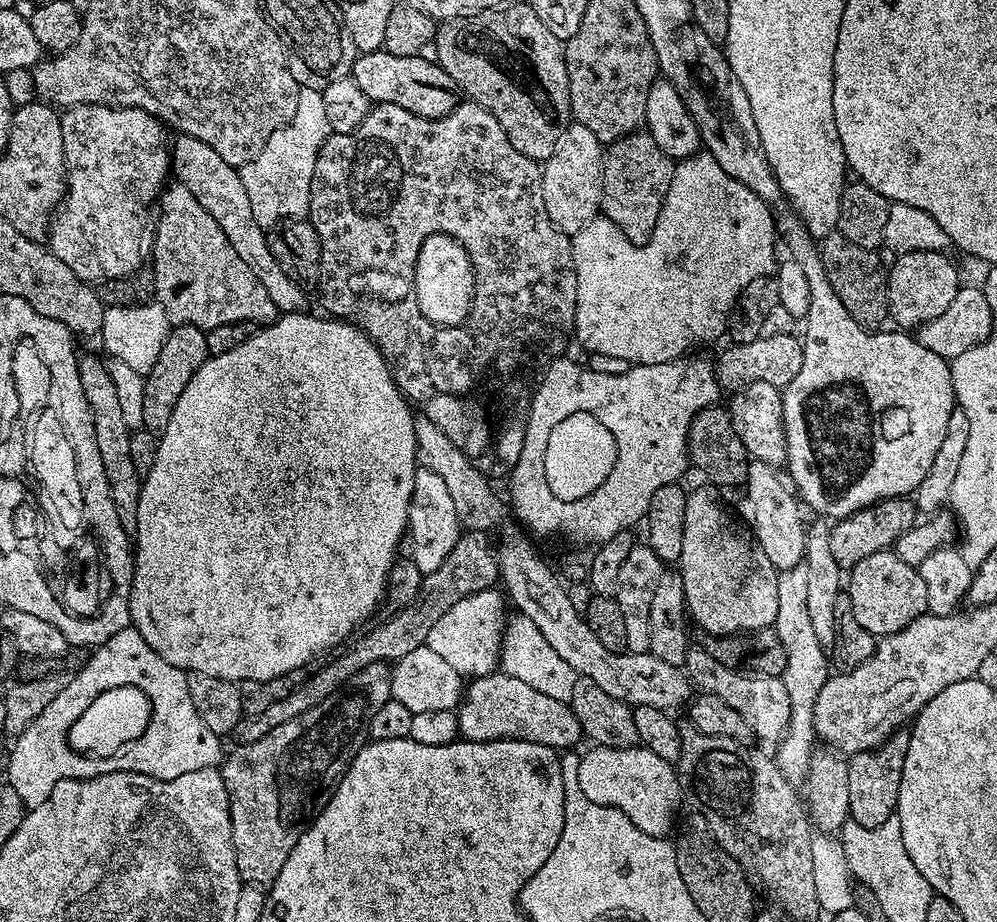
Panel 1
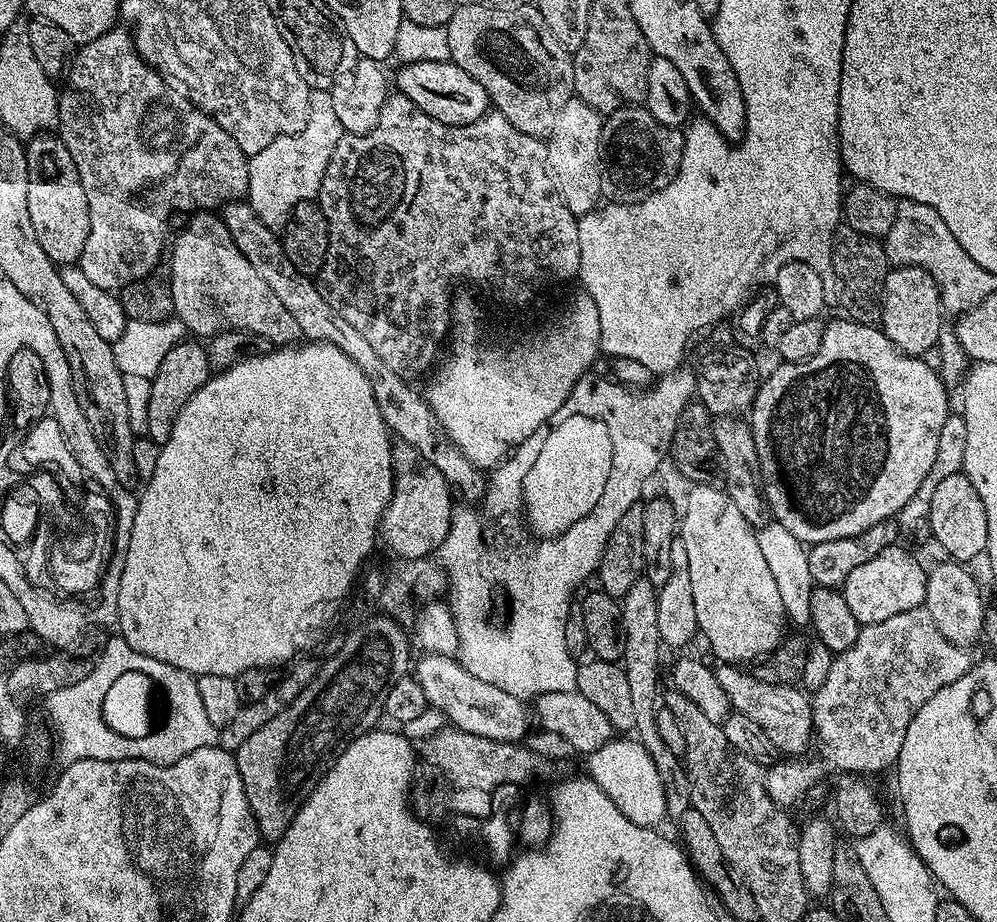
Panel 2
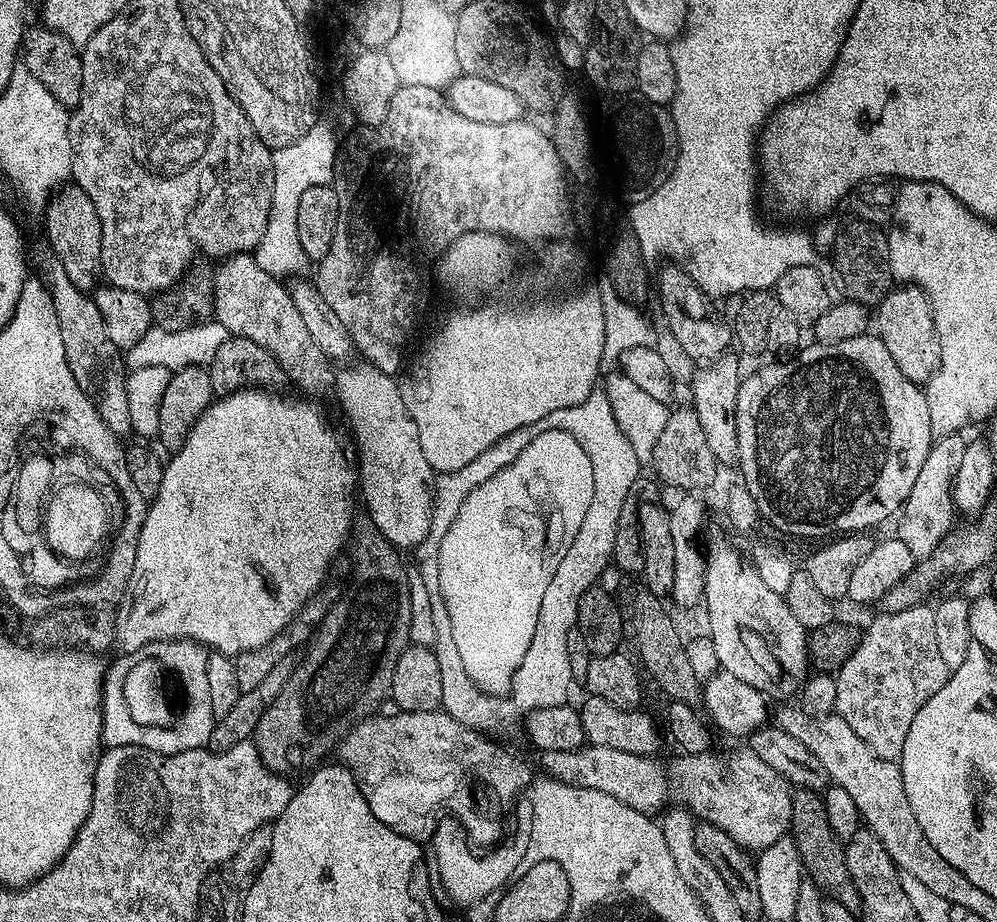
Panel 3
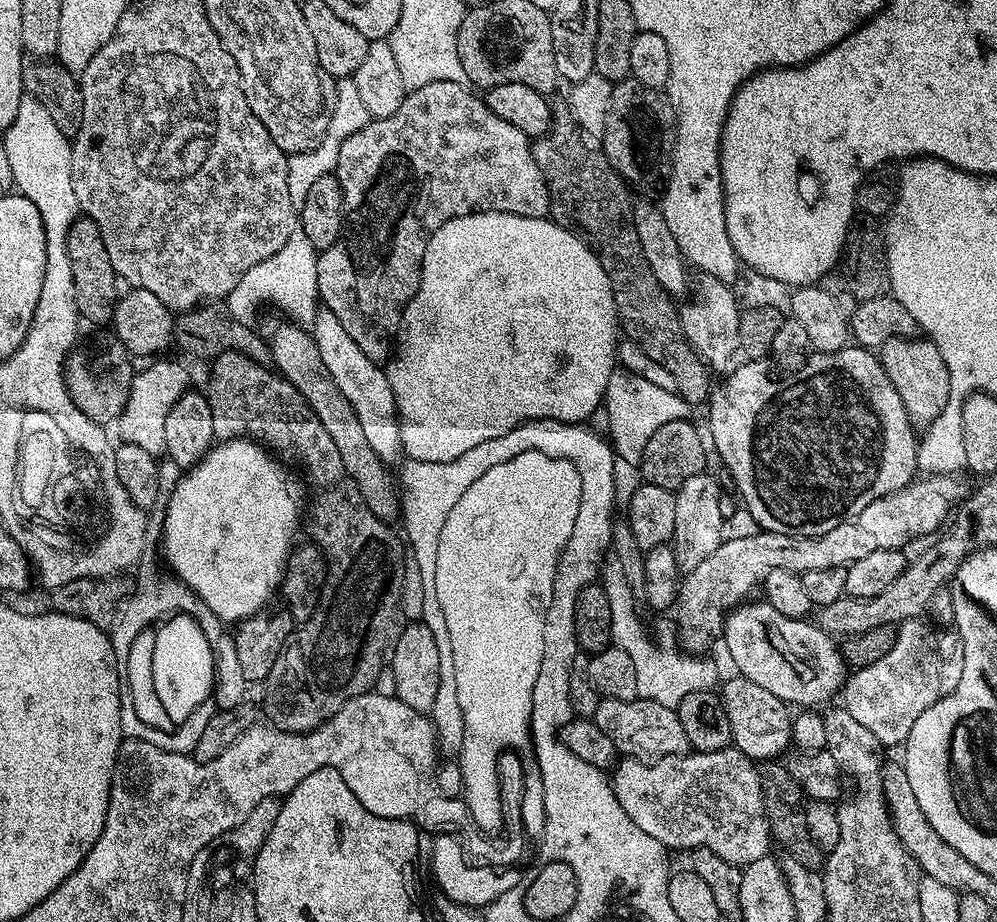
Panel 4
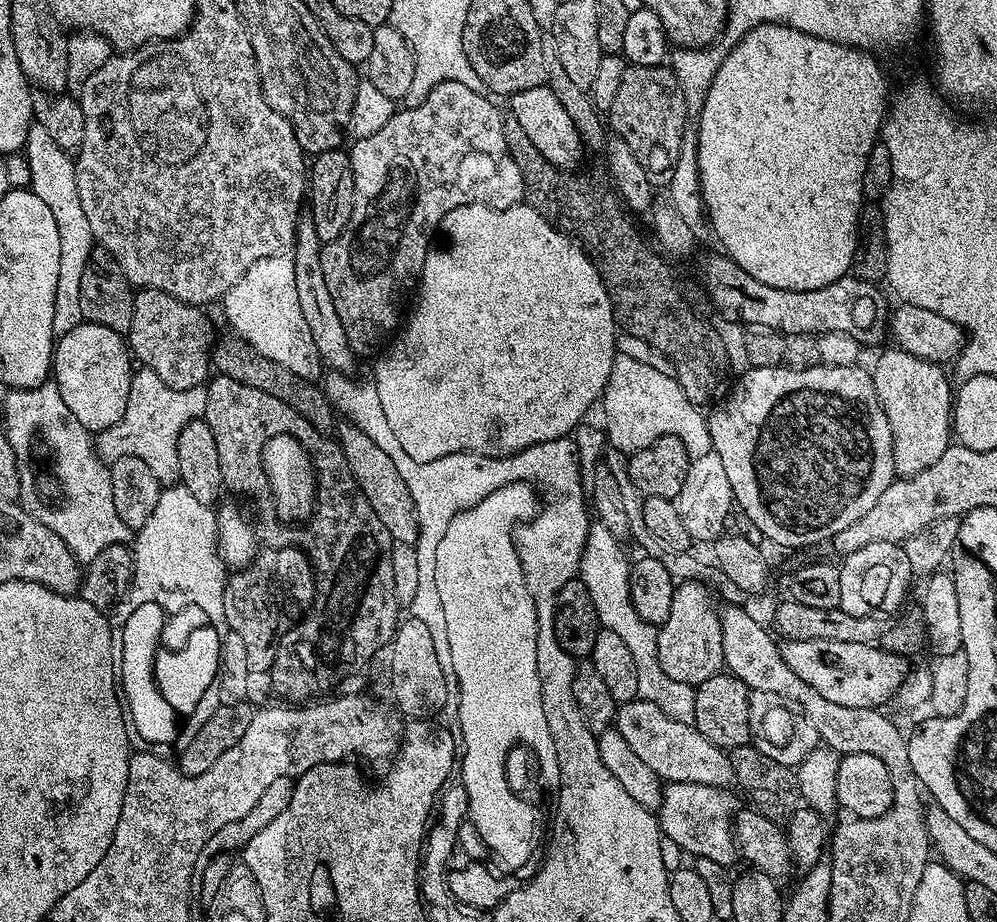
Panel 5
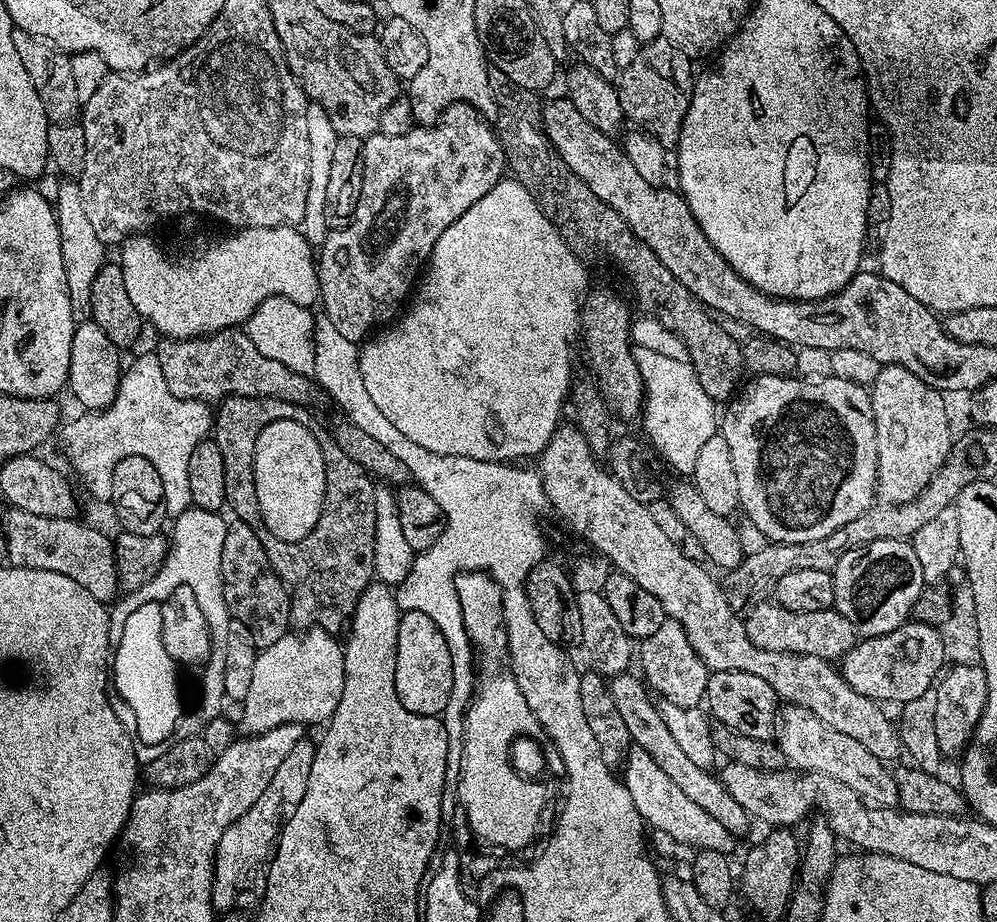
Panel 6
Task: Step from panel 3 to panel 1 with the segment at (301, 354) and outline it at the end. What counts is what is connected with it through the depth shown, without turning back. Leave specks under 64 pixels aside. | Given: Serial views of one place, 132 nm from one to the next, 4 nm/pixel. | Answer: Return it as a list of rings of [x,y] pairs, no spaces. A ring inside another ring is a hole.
[[[172,182],[161,191],[158,208],[159,204],[160,213],[154,216],[156,233],[150,236],[150,267],[156,287],[154,300],[168,315],[169,325],[189,324],[207,330],[234,322],[273,324],[278,313],[266,286],[238,258],[226,234],[222,234],[222,226],[202,210],[202,202],[186,186]]]

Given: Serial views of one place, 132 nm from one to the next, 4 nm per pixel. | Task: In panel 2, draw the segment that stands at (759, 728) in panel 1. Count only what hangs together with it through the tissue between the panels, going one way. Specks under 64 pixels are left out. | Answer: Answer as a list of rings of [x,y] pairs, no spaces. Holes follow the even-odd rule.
[[[721,663],[719,667],[715,669],[715,674],[722,690],[726,690],[726,698],[733,709],[758,722],[758,726],[762,726],[763,732],[770,737],[770,742],[774,742],[777,753],[788,758],[800,758],[808,747],[813,747],[812,701],[799,687],[762,682],[754,674],[748,673],[747,676],[740,666]]]

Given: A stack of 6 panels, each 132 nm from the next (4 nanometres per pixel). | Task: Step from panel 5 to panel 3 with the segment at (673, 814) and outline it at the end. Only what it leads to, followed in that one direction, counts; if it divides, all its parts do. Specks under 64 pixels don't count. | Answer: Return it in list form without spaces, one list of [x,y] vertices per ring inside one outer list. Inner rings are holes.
[[[588,744],[578,750],[546,752],[543,753],[542,759],[544,759],[543,771],[552,779],[561,780],[564,784],[575,788],[602,790],[602,794],[610,794],[610,798],[618,798],[618,802],[639,812],[656,814],[656,811],[659,813],[669,803],[668,772],[652,756],[626,754],[626,750]],[[741,750],[729,760],[720,756],[679,757],[676,764],[676,796],[697,821],[718,826],[745,850],[761,850],[787,837],[792,827],[793,785],[770,770],[762,758]]]

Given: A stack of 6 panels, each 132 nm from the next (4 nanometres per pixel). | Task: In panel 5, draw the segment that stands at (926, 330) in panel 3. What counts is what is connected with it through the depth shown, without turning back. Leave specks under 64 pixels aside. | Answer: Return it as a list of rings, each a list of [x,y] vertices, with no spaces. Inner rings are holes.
[[[899,346],[891,347],[883,349],[885,352],[870,364],[870,371],[874,382],[875,403],[879,411],[886,414],[886,422],[890,426],[895,475],[903,478],[926,470],[926,466],[934,466],[934,462],[938,462],[938,458],[942,458],[942,454],[950,447],[948,436],[950,438],[953,435],[954,384],[948,381],[948,376],[944,373],[947,371],[941,365],[904,352]]]

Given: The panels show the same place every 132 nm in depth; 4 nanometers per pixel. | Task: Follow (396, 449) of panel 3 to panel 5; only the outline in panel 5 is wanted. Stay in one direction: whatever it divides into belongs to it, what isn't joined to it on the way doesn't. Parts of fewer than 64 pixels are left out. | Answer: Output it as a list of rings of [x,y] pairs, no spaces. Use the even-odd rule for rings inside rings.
[[[312,220],[296,221],[296,239],[290,255],[294,262],[294,286],[298,290],[298,306],[302,306],[302,318],[306,318],[306,326],[310,326],[310,334],[314,334],[314,346],[318,350],[321,361],[336,368],[348,370],[354,359],[352,347],[348,345],[345,331],[342,330],[341,319],[334,310],[334,298],[330,298],[330,290],[326,287],[326,278],[322,275],[320,253],[322,245],[318,238],[318,230],[314,230]]]

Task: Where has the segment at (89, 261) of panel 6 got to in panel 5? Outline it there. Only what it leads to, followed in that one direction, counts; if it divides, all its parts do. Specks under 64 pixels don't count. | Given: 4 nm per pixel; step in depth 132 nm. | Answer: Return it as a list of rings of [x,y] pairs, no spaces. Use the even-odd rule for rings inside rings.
[[[33,122],[30,126],[22,155],[30,166],[30,191],[38,194],[38,198],[42,198],[42,203],[54,214],[58,238],[62,242],[62,254],[58,258],[58,290],[54,310],[54,330],[57,337],[62,337],[70,334],[74,326],[85,323],[82,314],[82,270],[86,268],[86,262],[94,251],[90,221],[82,211],[82,198],[78,198],[78,178],[73,157],[64,152],[40,124]]]

